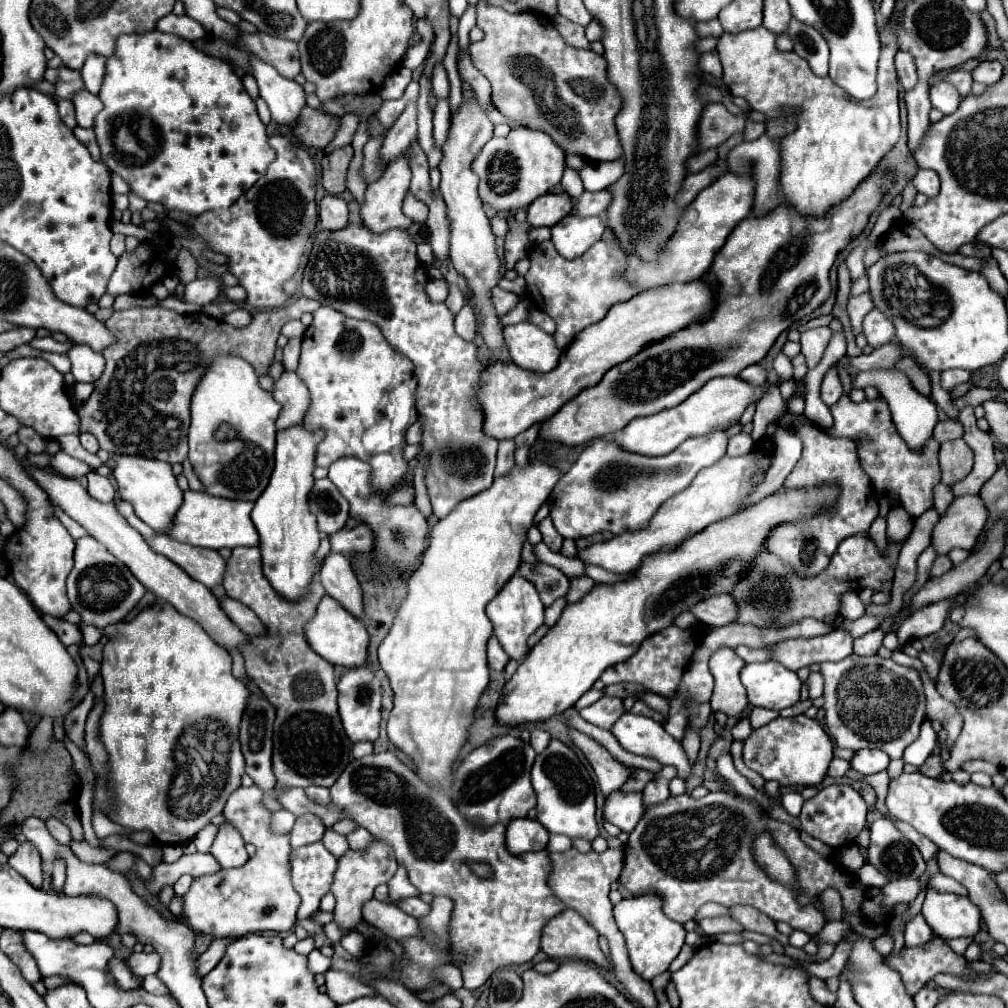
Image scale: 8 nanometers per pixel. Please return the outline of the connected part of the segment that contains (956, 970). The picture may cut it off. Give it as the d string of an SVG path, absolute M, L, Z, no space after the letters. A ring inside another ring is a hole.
M937 936L923 946L905 946L901 952L891 952L885 958L885 964L901 974L901 982L911 996L925 988L933 976L941 972L953 972L953 976L973 976L975 972L963 956L955 954L949 944Z

